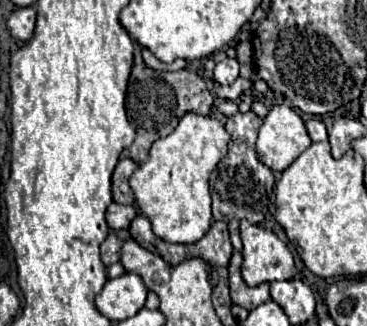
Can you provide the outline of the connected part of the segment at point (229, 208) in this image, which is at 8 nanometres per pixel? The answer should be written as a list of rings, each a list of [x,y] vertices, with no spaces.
[[[249,111],[249,113],[237,113],[227,117],[225,129],[231,135],[229,153],[215,171],[211,173],[211,199],[213,199],[213,219],[225,221],[229,225],[231,243],[235,251],[241,251],[241,239],[239,239],[239,221],[247,219],[249,223],[261,223],[269,211],[269,195],[267,195],[267,179],[273,177],[273,171],[265,167],[257,155],[255,155],[255,141],[257,131],[261,127],[261,119]]]

